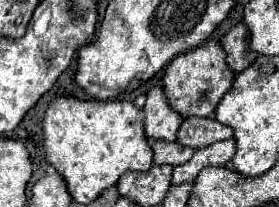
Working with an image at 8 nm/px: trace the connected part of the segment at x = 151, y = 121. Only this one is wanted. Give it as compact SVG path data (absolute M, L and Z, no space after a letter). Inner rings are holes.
M155 85L147 91L147 101L145 101L143 113L145 113L143 125L145 125L147 139L165 141L165 143L175 141L177 129L183 121L167 107L163 89L159 85Z

